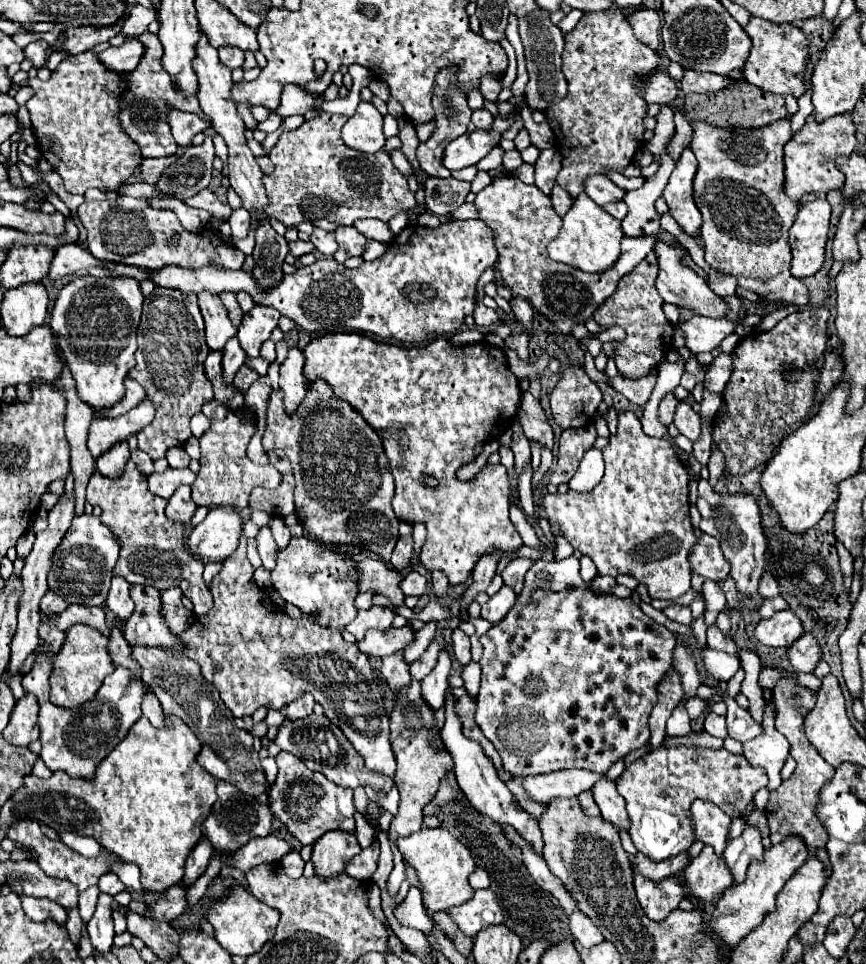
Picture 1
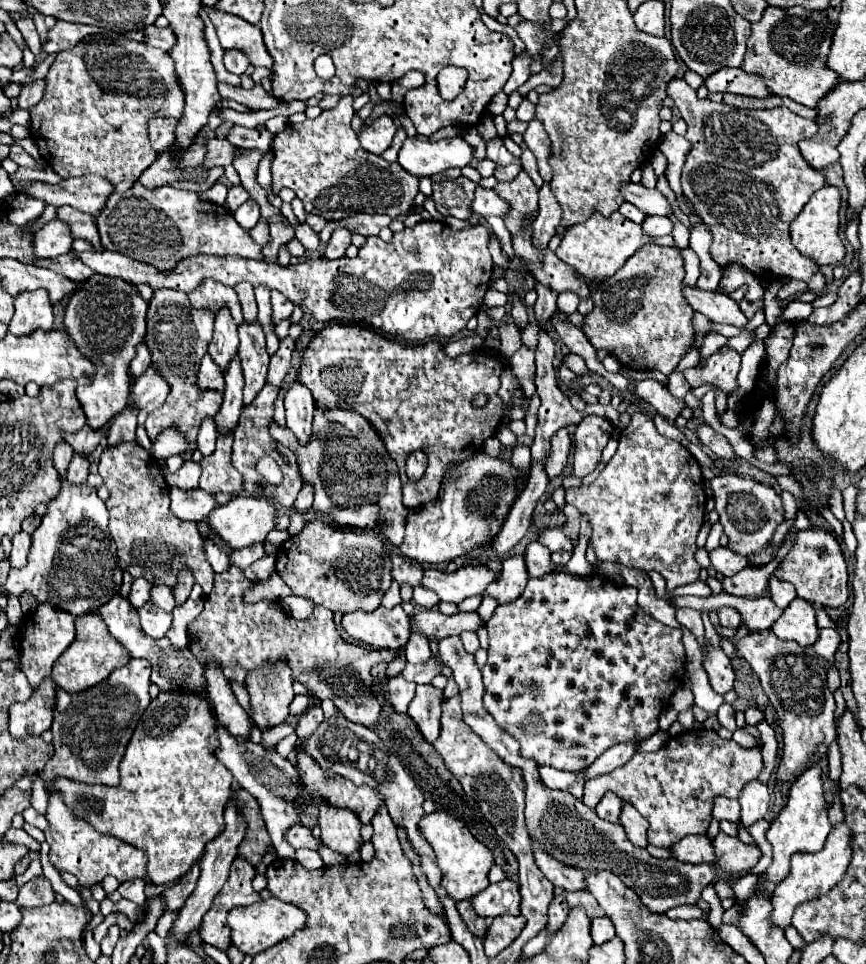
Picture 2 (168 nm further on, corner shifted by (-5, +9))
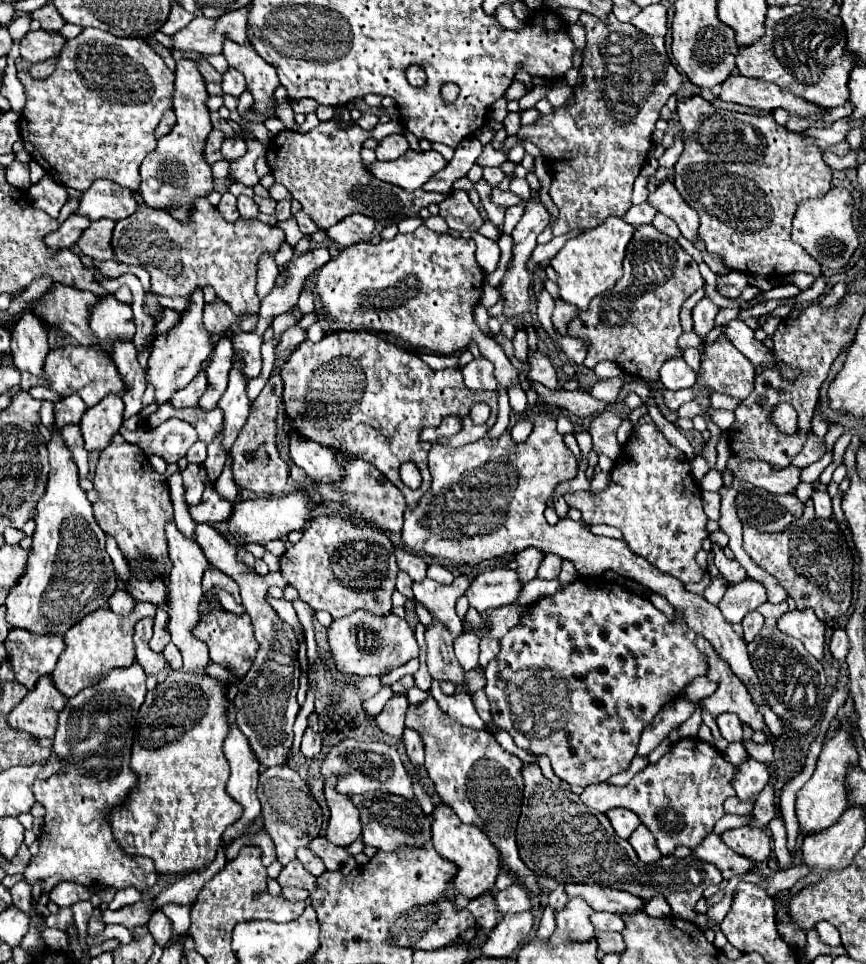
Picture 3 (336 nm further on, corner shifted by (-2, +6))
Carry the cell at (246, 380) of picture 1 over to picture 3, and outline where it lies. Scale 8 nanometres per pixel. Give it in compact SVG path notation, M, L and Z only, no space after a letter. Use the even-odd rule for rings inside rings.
M239 352L235 362L233 362L233 368L229 372L227 392L223 394L223 398L217 404L225 412L225 438L223 438L223 446L227 450L231 448L231 444L237 438L237 434L245 426L245 422L249 418L249 410L251 410L251 400L247 398L249 378L243 374L243 366L245 366L245 362L243 362L243 356Z

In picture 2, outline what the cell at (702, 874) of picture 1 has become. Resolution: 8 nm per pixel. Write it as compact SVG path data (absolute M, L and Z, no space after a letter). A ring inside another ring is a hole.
M722 831L714 837L714 851L718 857L714 863L716 869L728 873L740 873L752 869L762 857L762 851L756 845L742 843L738 837L730 837Z

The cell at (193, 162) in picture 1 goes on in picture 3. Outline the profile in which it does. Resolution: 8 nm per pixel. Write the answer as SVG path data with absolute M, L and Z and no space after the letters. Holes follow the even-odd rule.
M237 136L237 138L225 138L225 140L223 140L221 154L223 154L225 160L233 162L233 160L241 158L245 152L247 152L247 146L245 146L245 142L243 142L241 136Z

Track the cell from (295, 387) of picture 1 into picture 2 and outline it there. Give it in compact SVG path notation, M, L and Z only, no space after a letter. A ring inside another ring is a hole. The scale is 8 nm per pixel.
M294 381L284 397L284 407L288 429L298 437L302 445L310 443L314 417L314 399L310 389L306 389L300 381Z

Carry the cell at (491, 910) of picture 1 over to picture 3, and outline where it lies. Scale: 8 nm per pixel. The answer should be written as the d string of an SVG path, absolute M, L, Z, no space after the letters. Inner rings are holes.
M511 884L509 888L495 892L493 902L497 906L497 912L501 914L515 914L531 910L531 896L527 896L527 890L519 884Z

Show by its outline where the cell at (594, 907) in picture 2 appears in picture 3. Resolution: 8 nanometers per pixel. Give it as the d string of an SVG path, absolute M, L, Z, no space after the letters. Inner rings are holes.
M593 912L591 922L595 926L595 930L615 930L621 932L623 928L623 920L619 914L611 914L611 912Z

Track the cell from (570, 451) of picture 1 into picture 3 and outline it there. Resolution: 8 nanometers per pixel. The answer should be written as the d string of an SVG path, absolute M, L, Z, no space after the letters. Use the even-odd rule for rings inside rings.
M603 410L597 416L593 416L593 420L587 428L587 432L593 438L593 450L599 456L601 454L609 456L613 462L619 458L619 452L621 452L621 446L615 438L615 432L617 432L619 424L621 424L621 414L619 412Z

